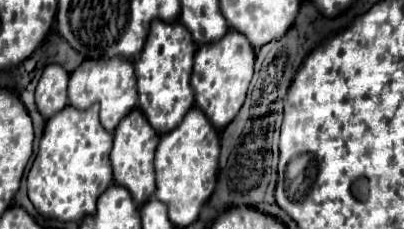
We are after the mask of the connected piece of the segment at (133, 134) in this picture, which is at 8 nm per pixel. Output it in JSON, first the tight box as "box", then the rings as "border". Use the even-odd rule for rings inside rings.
{"box":[111,109,159,205],"border":[[[133,109],[129,115],[125,115],[115,129],[115,143],[113,143],[113,151],[111,151],[113,177],[115,177],[115,183],[129,189],[129,193],[133,195],[133,201],[137,205],[143,205],[155,193],[153,155],[155,155],[157,143],[159,143],[159,135],[147,123],[147,117],[141,113],[141,109]]]}

